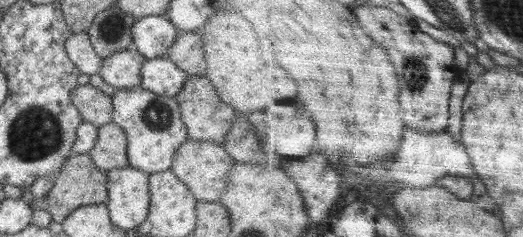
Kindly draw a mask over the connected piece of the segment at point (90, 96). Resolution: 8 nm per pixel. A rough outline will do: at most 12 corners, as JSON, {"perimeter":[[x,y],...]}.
{"perimeter":[[88,83],[70,99],[84,122],[112,123],[112,95]]}

